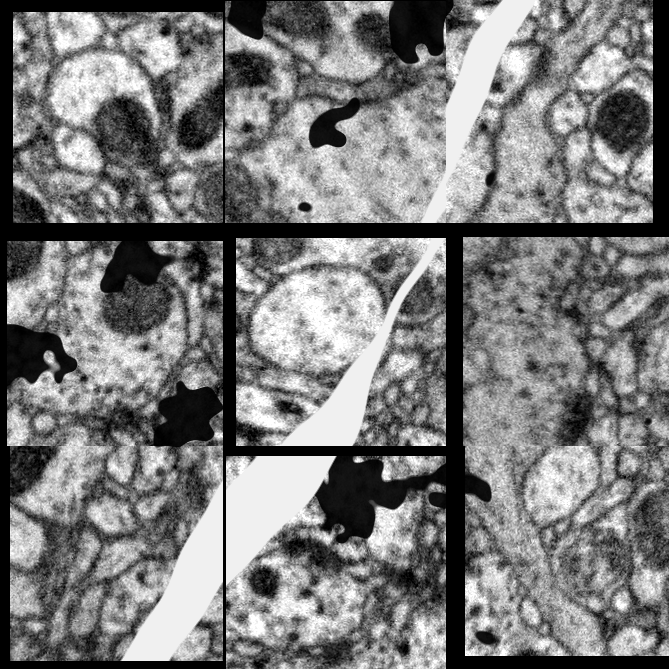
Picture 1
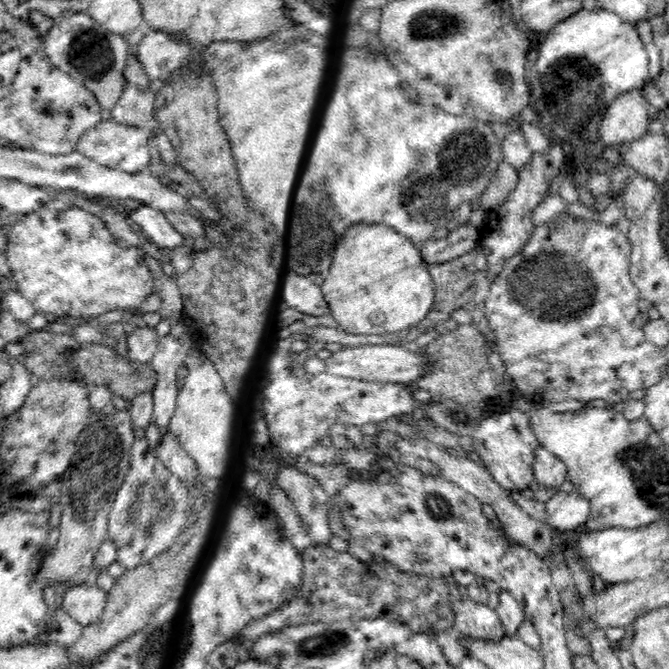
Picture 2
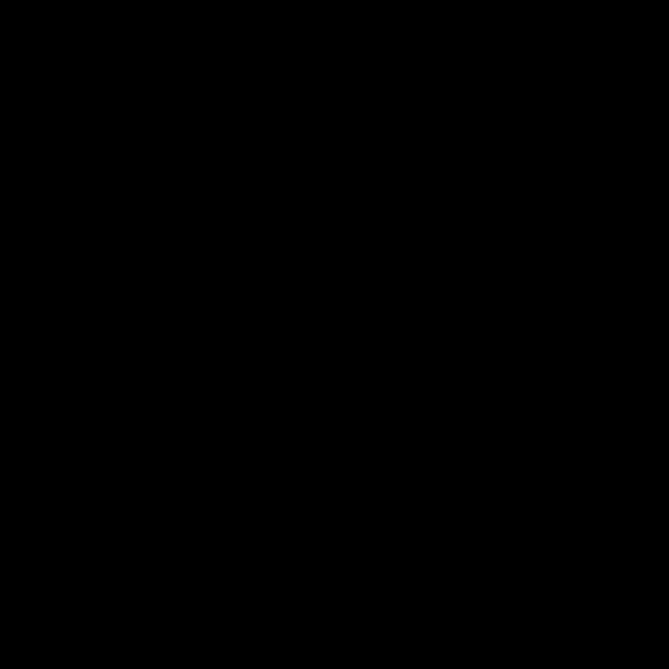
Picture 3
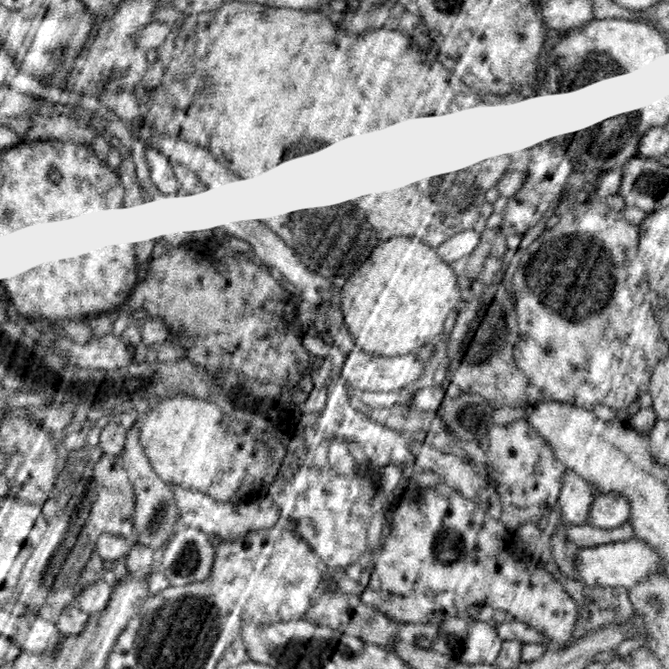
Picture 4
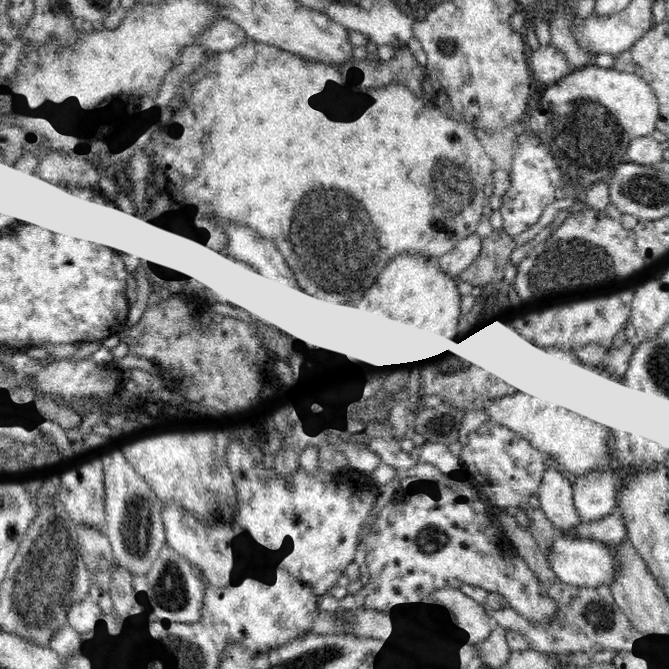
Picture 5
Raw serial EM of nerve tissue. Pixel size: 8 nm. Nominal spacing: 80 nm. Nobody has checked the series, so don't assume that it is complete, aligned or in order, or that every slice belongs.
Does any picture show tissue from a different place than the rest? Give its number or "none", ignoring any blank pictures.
none

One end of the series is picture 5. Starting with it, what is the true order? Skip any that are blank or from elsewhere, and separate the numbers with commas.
5, 4, 2, 1

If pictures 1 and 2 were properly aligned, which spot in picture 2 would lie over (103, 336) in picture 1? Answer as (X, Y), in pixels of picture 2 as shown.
(585, 319)

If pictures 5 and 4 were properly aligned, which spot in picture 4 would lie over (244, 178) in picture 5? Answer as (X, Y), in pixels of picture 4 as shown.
(234, 131)

